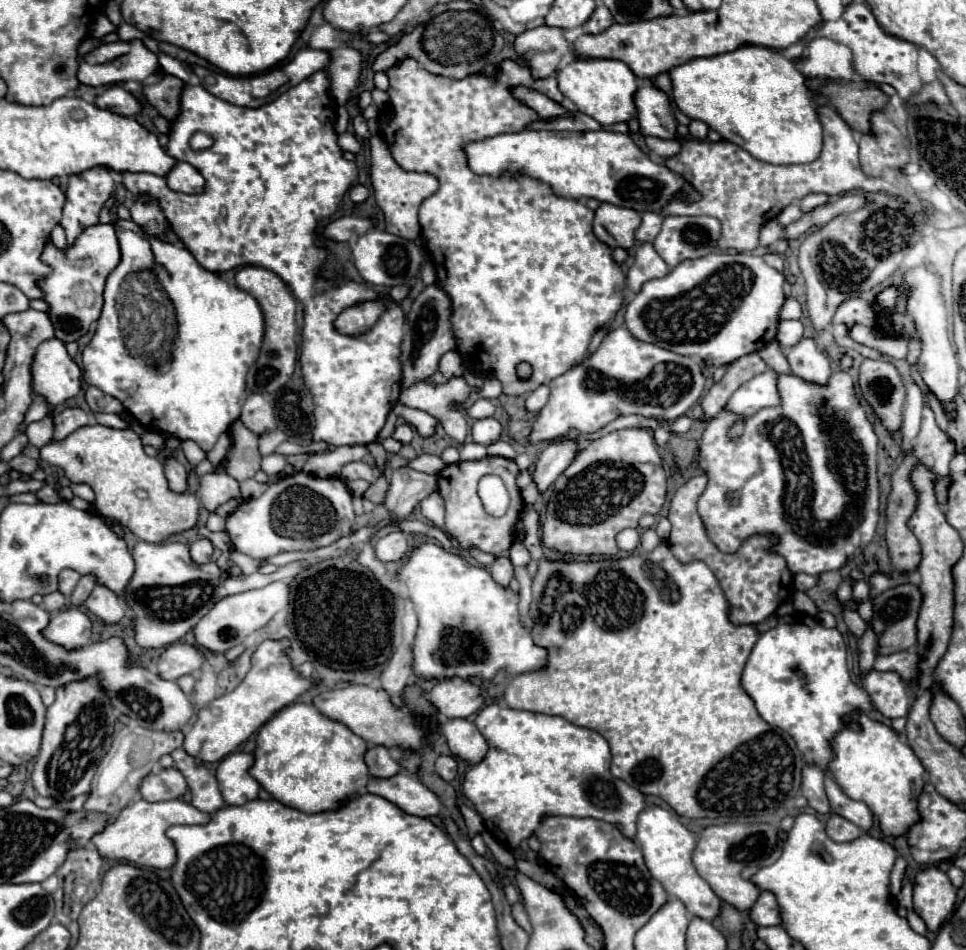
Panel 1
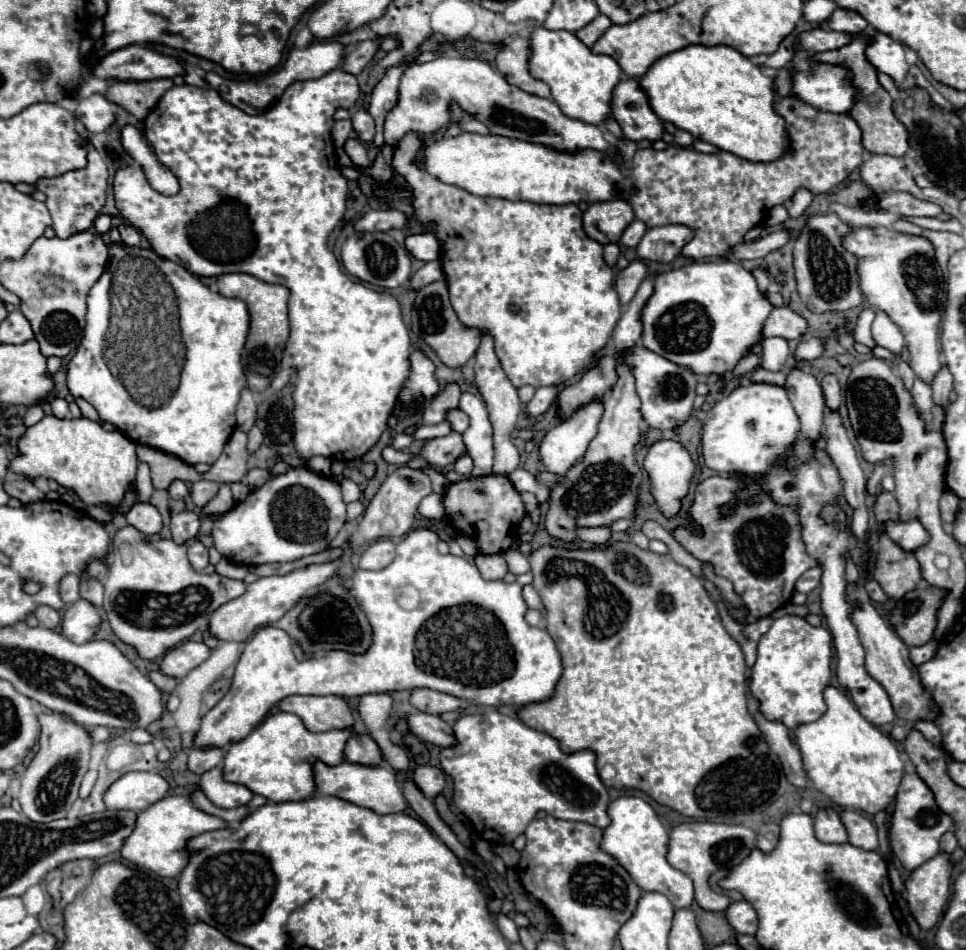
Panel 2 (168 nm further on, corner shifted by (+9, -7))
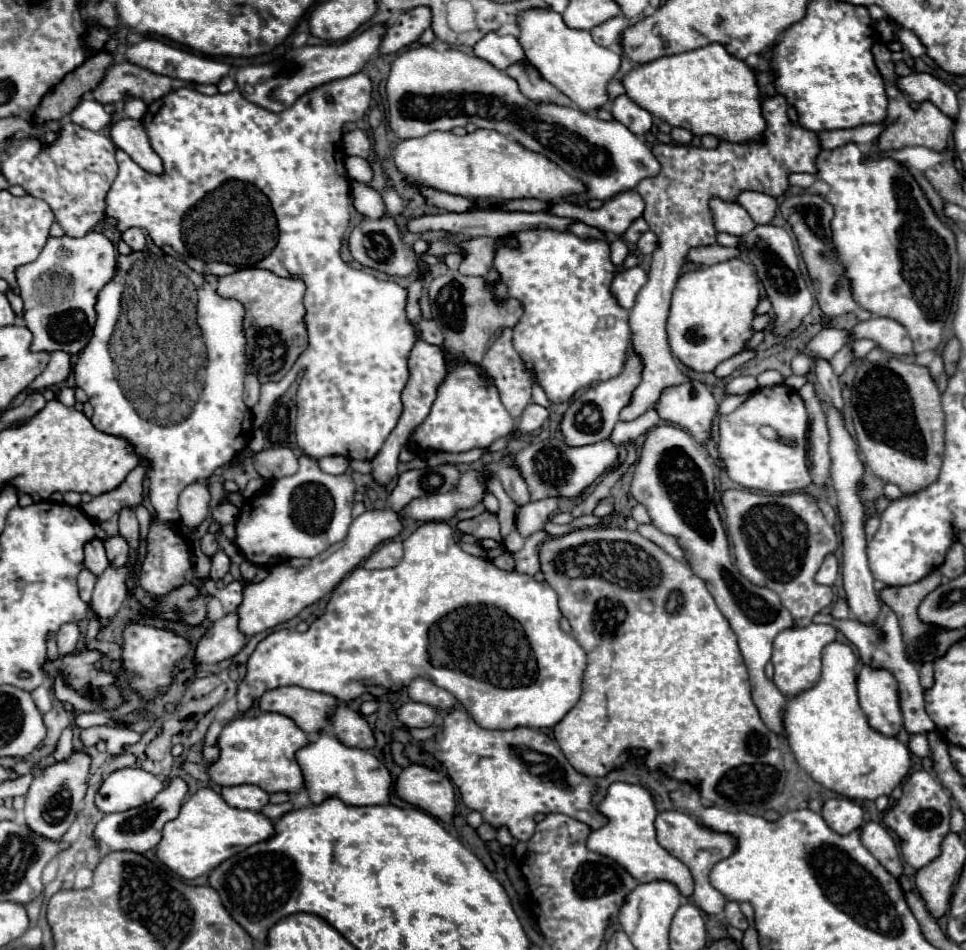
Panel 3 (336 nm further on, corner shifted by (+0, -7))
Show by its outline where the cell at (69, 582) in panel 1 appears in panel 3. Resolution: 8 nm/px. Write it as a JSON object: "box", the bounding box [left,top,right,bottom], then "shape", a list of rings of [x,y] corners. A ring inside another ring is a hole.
{"box":[77,569,97,603],"shape":[[[83,569],[83,571],[79,573],[79,579],[77,579],[79,597],[81,597],[85,603],[89,603],[89,599],[91,599],[91,593],[93,593],[95,581],[97,581],[97,577],[95,577],[89,569]]]}

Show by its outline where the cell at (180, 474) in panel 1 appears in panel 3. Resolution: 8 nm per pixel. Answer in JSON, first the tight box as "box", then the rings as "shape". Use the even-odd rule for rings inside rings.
{"box":[179,483,211,529],"shape":[[[191,483],[181,491],[179,513],[181,513],[181,521],[189,529],[195,529],[203,523],[209,511],[209,499],[211,499],[209,491],[203,483]]]}

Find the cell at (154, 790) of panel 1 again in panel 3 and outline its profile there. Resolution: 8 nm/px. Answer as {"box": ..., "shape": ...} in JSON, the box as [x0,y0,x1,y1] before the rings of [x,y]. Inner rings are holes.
{"box":[95,769,165,813],"shape":[[[119,769],[111,773],[99,793],[95,795],[95,805],[103,813],[119,813],[131,807],[141,807],[165,787],[165,783],[143,769]]]}

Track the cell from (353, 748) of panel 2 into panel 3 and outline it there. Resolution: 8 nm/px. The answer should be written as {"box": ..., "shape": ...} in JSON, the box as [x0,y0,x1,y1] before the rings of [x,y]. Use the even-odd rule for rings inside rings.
{"box":[331,705,375,749],"shape":[[[339,705],[331,717],[331,727],[337,735],[337,739],[349,747],[359,747],[359,749],[373,749],[375,747],[375,735],[369,723],[355,713],[353,709]]]}

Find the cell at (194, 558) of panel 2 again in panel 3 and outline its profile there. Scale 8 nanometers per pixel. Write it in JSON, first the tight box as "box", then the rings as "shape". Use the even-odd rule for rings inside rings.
{"box":[201,533,219,557],"shape":[[[205,533],[201,537],[201,551],[207,555],[207,557],[213,557],[217,551],[219,551],[219,545],[217,545],[217,539],[213,533]]]}

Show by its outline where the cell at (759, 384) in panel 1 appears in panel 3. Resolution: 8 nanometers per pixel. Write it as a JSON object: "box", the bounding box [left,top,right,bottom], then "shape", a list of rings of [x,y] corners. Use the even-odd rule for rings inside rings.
{"box":[719,385,811,493],"shape":[[[787,385],[759,387],[733,413],[719,419],[719,455],[725,461],[727,475],[745,489],[765,493],[787,493],[803,489],[811,483],[807,463],[807,411],[799,393]],[[769,425],[779,437],[793,439],[795,449],[779,441],[761,437],[759,427]]]}

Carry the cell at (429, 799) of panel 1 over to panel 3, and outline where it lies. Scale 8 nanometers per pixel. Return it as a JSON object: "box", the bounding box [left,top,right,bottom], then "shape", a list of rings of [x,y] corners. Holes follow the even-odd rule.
{"box":[297,731,393,805],"shape":[[[321,731],[307,747],[297,751],[297,763],[305,777],[305,789],[311,803],[321,803],[325,797],[337,797],[347,805],[387,805],[393,785],[389,769],[369,751],[345,747],[333,733]]]}

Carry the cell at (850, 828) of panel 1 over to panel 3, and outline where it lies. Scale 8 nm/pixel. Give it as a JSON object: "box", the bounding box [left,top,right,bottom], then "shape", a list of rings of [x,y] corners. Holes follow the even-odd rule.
{"box":[823,797,865,835],"shape":[[[835,797],[825,801],[823,819],[839,835],[849,835],[865,823],[863,809],[845,797]]]}

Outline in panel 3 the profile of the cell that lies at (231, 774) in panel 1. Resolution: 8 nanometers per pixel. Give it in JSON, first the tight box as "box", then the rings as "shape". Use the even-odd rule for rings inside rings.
{"box":[221,785,269,811],"shape":[[[257,785],[221,787],[221,797],[225,799],[227,805],[235,809],[247,809],[247,811],[259,811],[263,805],[269,803],[269,795]]]}

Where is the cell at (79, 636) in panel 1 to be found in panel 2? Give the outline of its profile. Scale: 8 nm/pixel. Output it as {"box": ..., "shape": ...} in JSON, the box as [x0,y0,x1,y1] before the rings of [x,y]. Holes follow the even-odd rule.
{"box":[62,599,102,643],"shape":[[[86,599],[70,605],[62,617],[62,635],[74,643],[90,641],[102,623],[102,611]]]}

